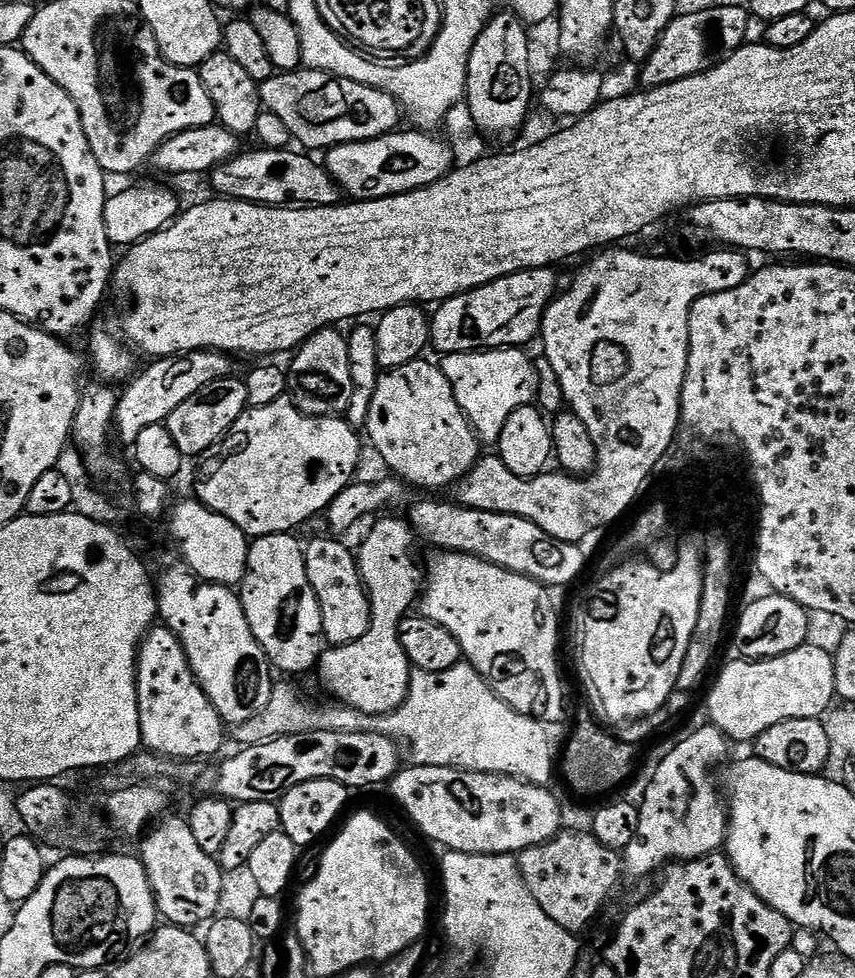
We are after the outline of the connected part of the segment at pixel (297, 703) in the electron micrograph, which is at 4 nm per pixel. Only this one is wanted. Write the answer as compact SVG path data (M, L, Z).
M461 662L450 670L441 672L413 671L408 682L407 698L399 708L395 708L387 716L368 716L365 712L346 708L339 702L331 706L333 708L315 708L300 697L300 692L294 685L273 683L272 697L266 710L250 718L250 722L235 725L237 745L261 744L274 738L282 738L290 734L306 734L314 730L377 732L396 741L406 753L407 759L408 756L412 759L409 761L413 765L462 768L469 772L492 772L496 776L515 776L518 780L527 780L529 784L551 785L554 760L552 764L552 744L548 741L549 729L540 721L532 719L531 716L524 716L506 702L502 702L502 698L492 693L492 687L467 662Z

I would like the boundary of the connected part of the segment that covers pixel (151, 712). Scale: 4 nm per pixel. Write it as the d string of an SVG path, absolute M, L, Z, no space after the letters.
M153 626L144 635L140 649L136 651L136 689L138 690L138 722L140 743L149 752L177 762L204 762L224 744L224 720L214 710L210 698L202 690L192 673L190 662L182 650L182 642L169 628Z

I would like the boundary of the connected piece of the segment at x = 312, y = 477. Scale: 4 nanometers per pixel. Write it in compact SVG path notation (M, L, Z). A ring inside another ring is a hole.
M291 399L270 402L270 406L248 408L234 422L227 436L205 452L199 461L195 499L211 512L230 518L249 538L270 534L295 533L299 524L323 513L338 498L343 488L353 483L360 464L360 440L357 429L338 416L307 416L296 409Z

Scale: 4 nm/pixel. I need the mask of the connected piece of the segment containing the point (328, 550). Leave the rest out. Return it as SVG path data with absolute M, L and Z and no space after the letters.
M332 538L336 540L312 540L307 541L305 550L304 550L304 561L306 562L306 578L310 578L310 586L314 590L314 594L318 598L318 606L322 610L322 630L324 631L324 639L329 645L339 646L341 644L353 644L358 642L358 638L362 638L362 634L366 634L370 630L372 625L372 601L370 599L369 589L366 587L365 577L360 571L360 566L357 560L357 557L354 555L353 549L352 552L343 544L343 539Z

